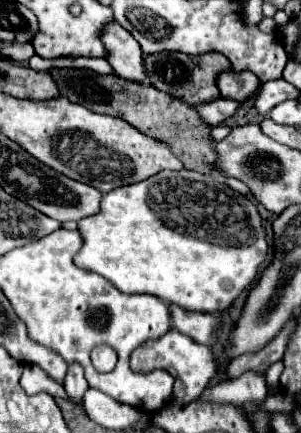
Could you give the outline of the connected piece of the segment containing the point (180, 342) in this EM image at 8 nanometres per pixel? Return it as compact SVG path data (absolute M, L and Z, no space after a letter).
M171 329L171 333L163 335L159 341L147 341L147 345L135 349L135 353L131 355L131 367L139 373L147 373L159 367L167 369L175 377L175 405L187 405L187 401L199 397L203 389L209 385L209 381L217 375L217 361L211 349L207 345L191 341L175 329Z

